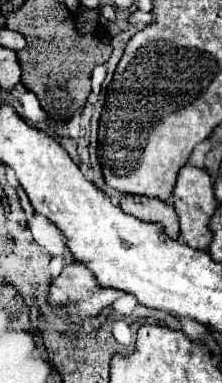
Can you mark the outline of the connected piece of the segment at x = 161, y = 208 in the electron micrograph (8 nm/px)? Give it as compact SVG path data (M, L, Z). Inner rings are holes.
M127 195L121 199L119 207L129 213L139 217L141 221L151 221L151 223L161 223L171 239L179 239L179 223L177 223L177 213L171 205L159 199L149 199L149 197L133 197Z

